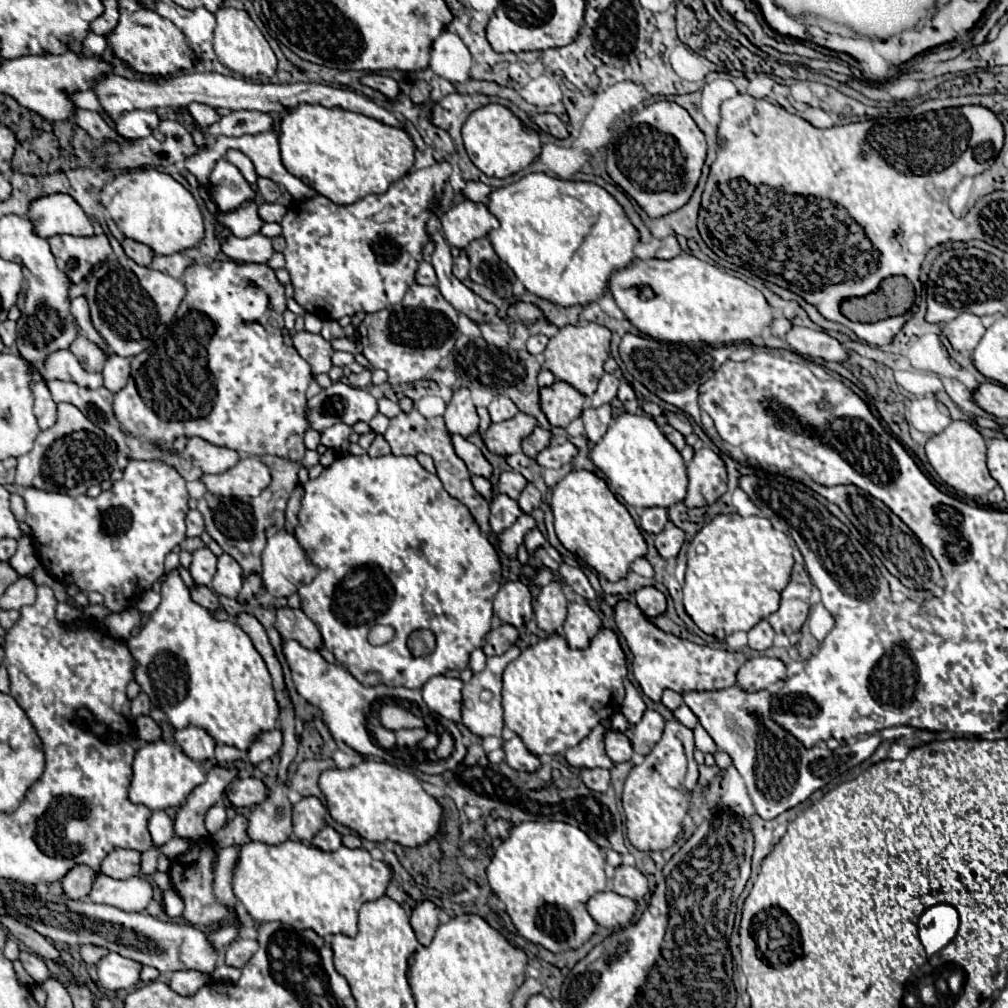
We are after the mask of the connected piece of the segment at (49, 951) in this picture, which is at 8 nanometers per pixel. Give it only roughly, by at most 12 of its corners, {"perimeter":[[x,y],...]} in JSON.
{"perimeter":[[2,917],[16,939],[42,959],[62,965],[58,951],[46,937],[34,929]]}

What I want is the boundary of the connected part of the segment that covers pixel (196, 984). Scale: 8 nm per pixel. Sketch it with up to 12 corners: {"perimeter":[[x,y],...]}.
{"perimeter":[[174,971],[170,987],[178,995],[194,995],[210,975]]}

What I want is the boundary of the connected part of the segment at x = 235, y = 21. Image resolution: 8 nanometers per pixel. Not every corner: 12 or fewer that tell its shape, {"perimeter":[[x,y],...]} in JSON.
{"perimeter":[[218,9],[214,51],[246,79],[276,73],[276,55],[248,13]]}

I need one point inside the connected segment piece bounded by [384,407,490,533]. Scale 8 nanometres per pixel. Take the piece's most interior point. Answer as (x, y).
(408, 433)

